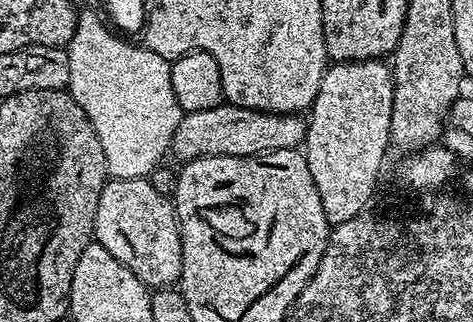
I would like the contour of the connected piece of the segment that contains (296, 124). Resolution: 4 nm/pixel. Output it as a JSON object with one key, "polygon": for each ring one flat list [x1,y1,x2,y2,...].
{"polygon":[[222,103,206,111,184,113,174,131,171,152,180,156,181,162,199,157,253,157,259,153,296,149,303,146,306,136,306,121,294,113,263,113]]}

